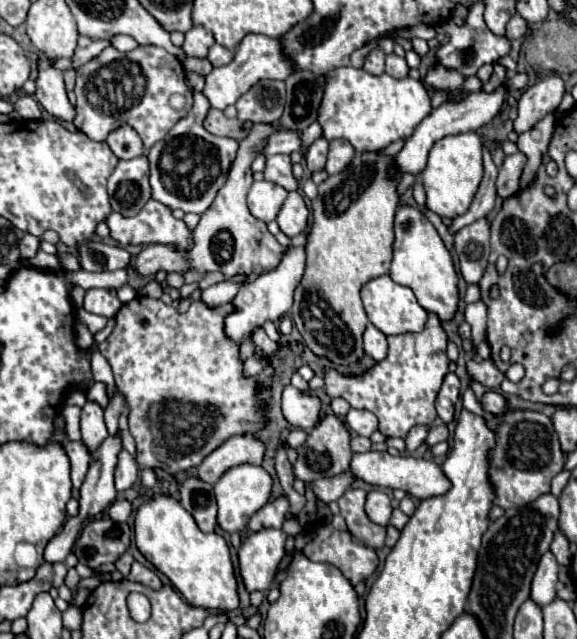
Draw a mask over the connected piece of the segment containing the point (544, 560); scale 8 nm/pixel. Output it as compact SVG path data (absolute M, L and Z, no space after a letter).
M546 552L538 562L538 570L532 580L530 598L538 606L550 604L556 598L556 582L558 582L558 562L552 556L552 552Z

